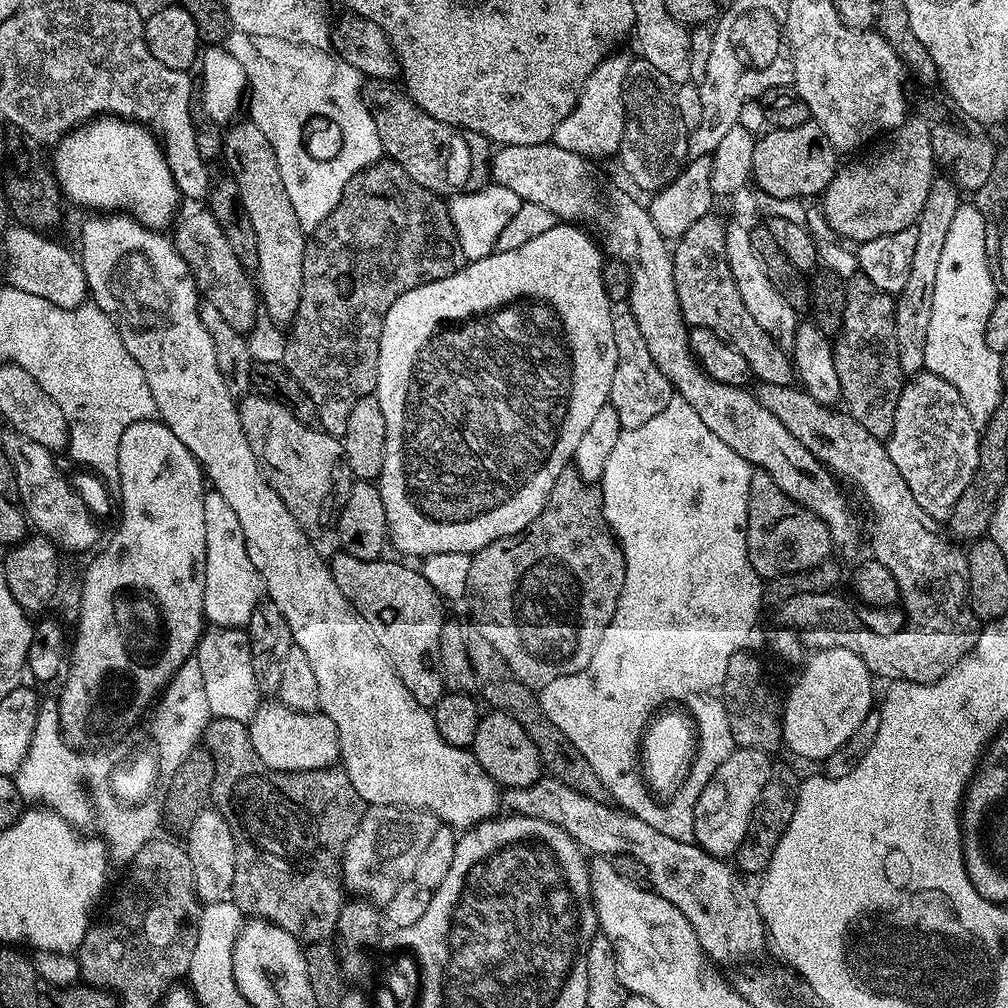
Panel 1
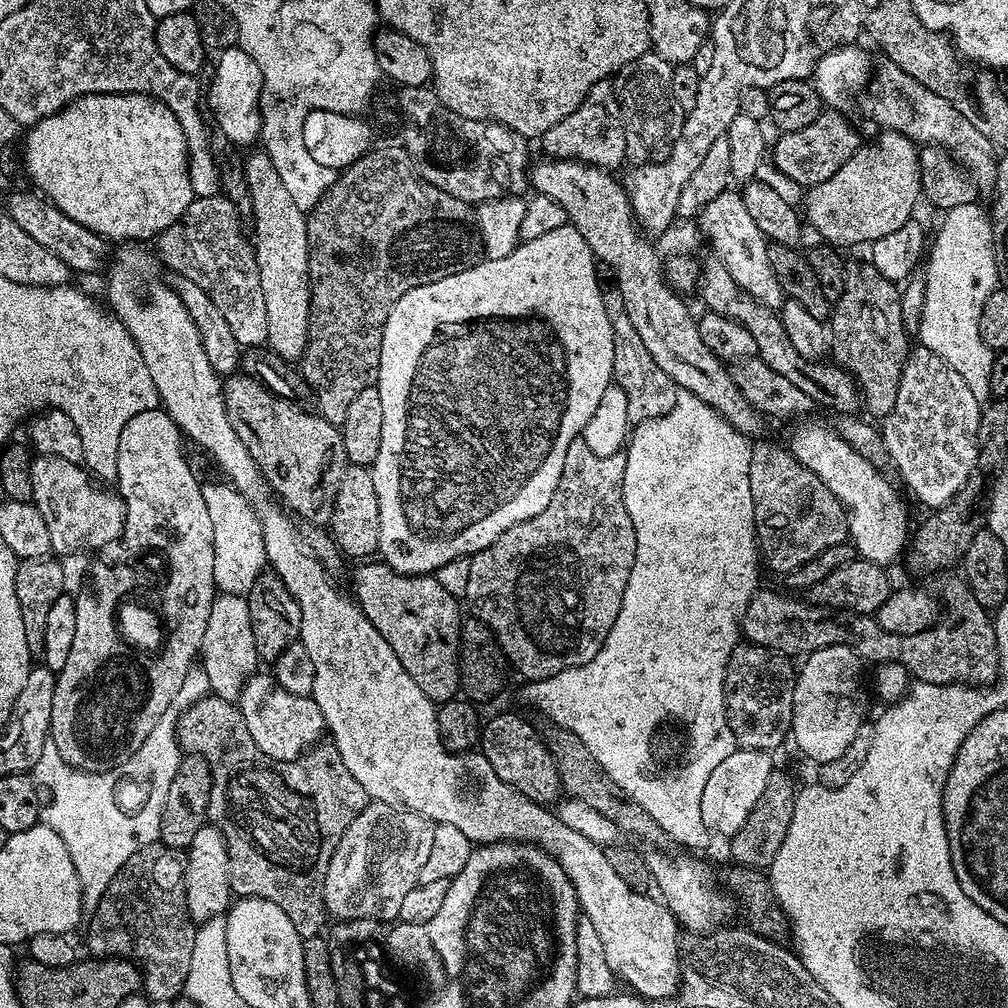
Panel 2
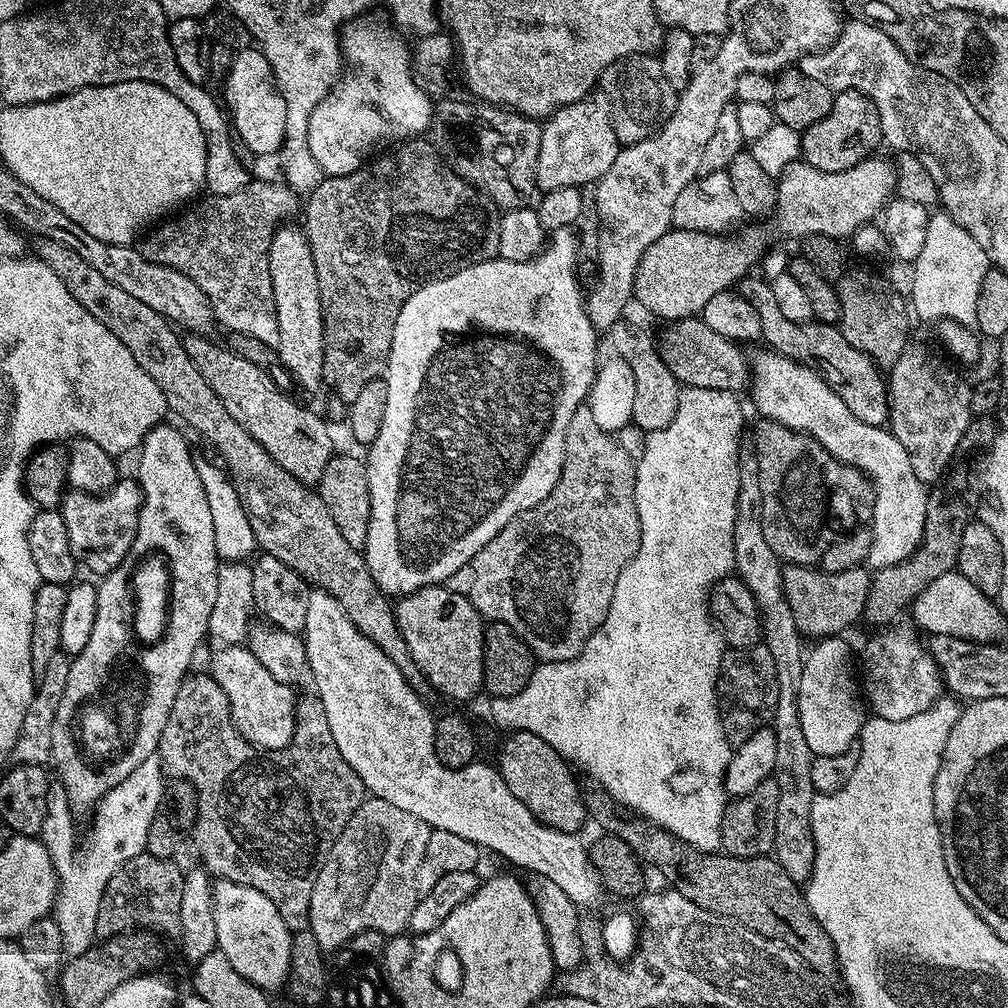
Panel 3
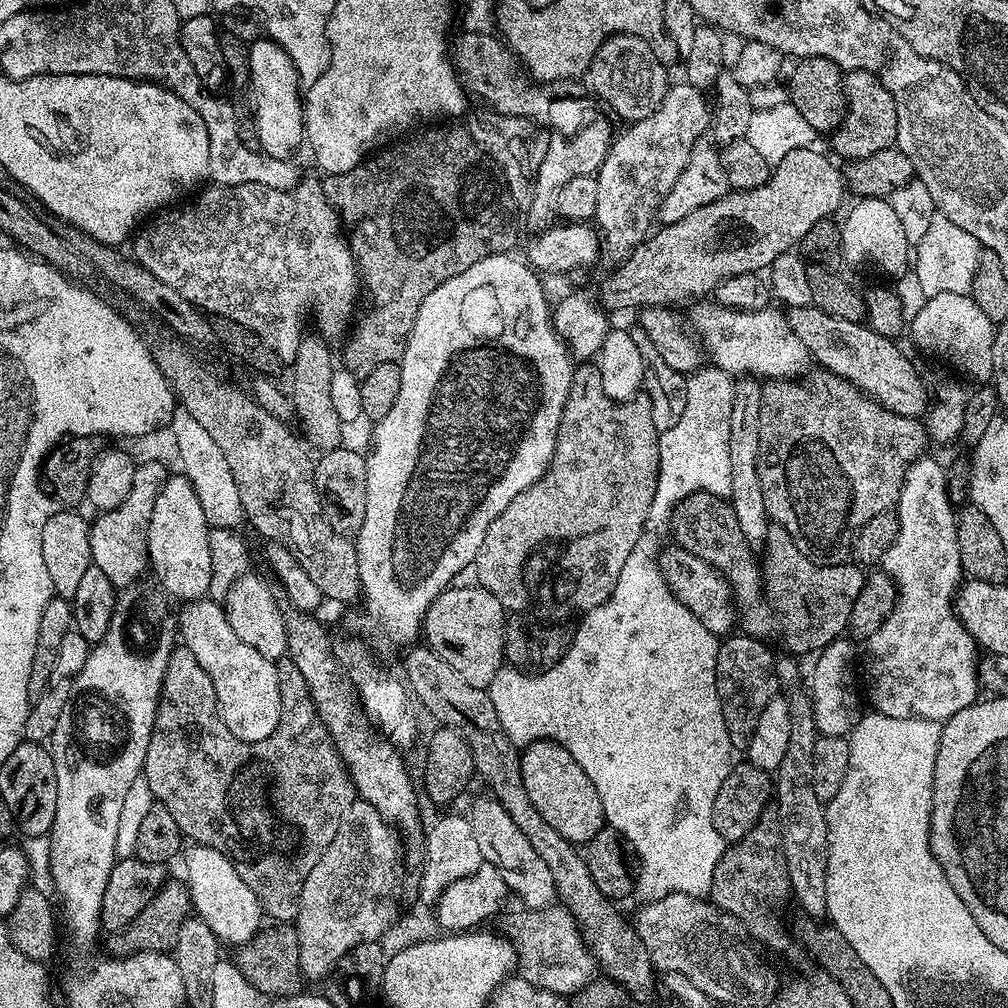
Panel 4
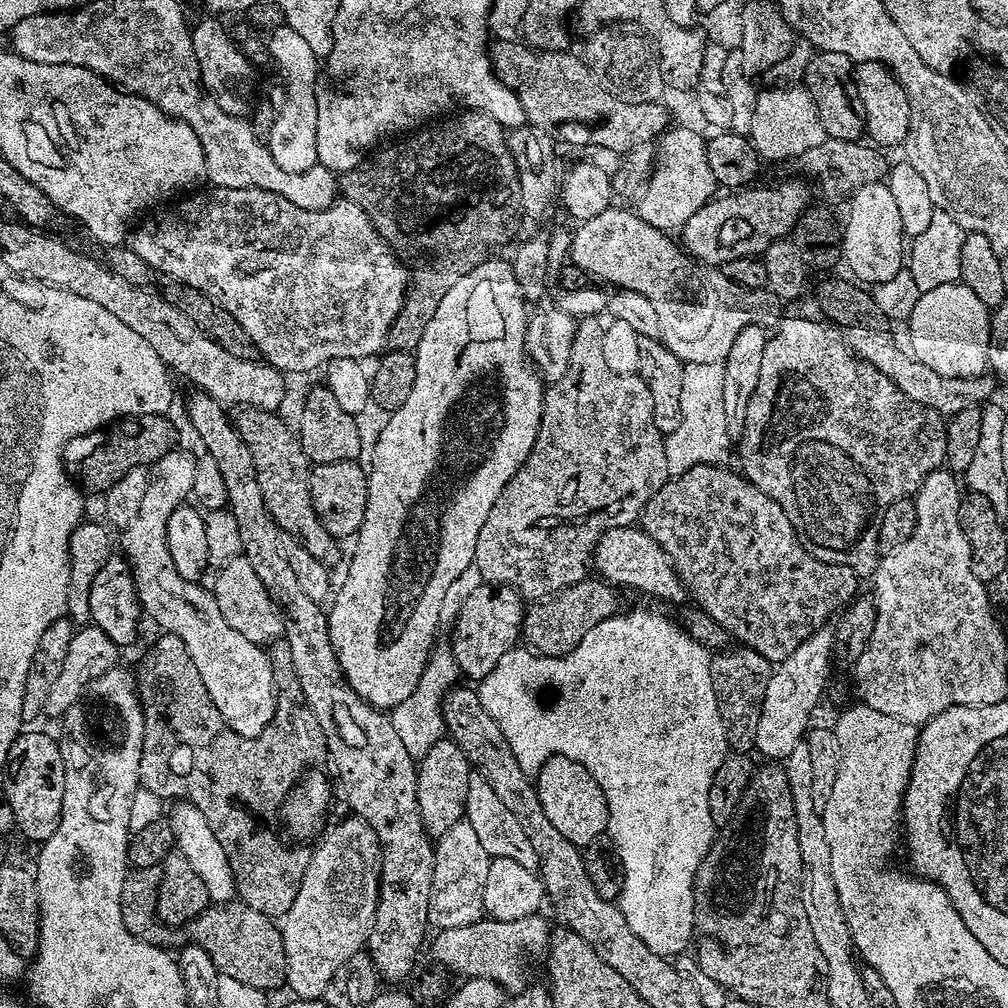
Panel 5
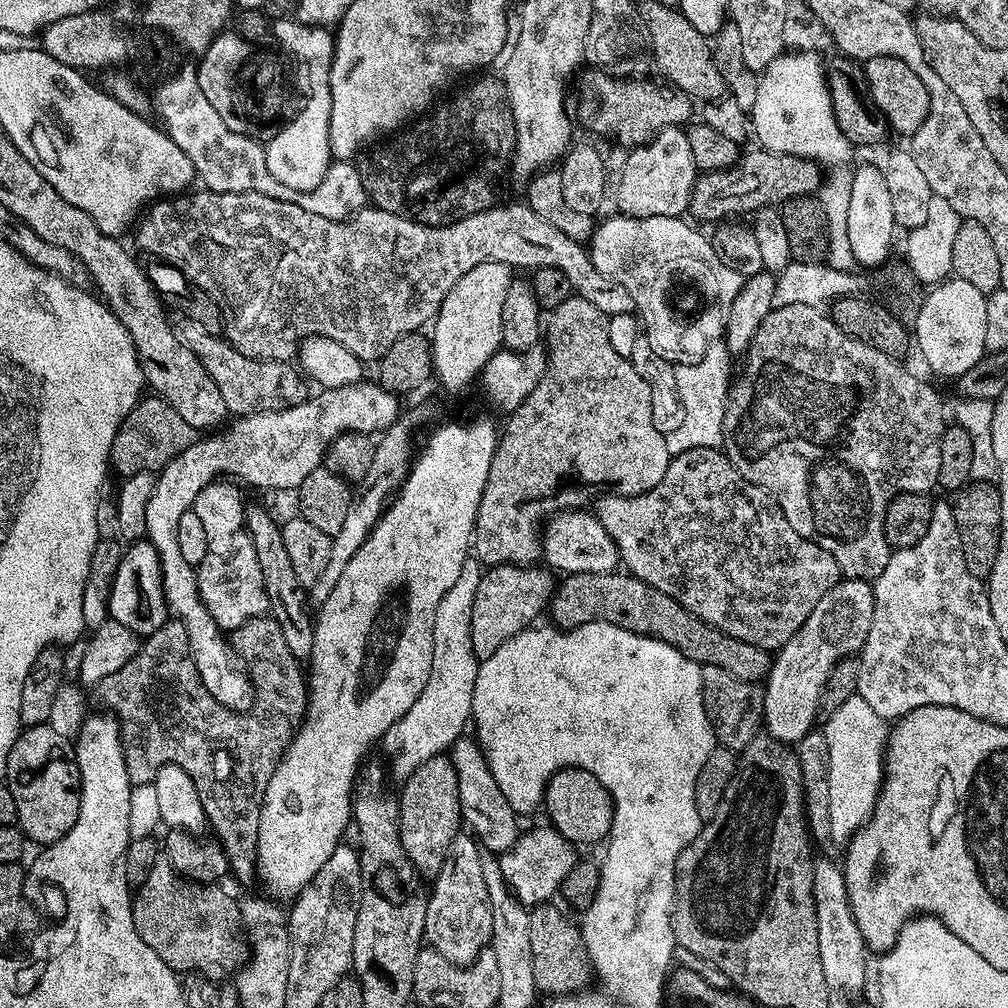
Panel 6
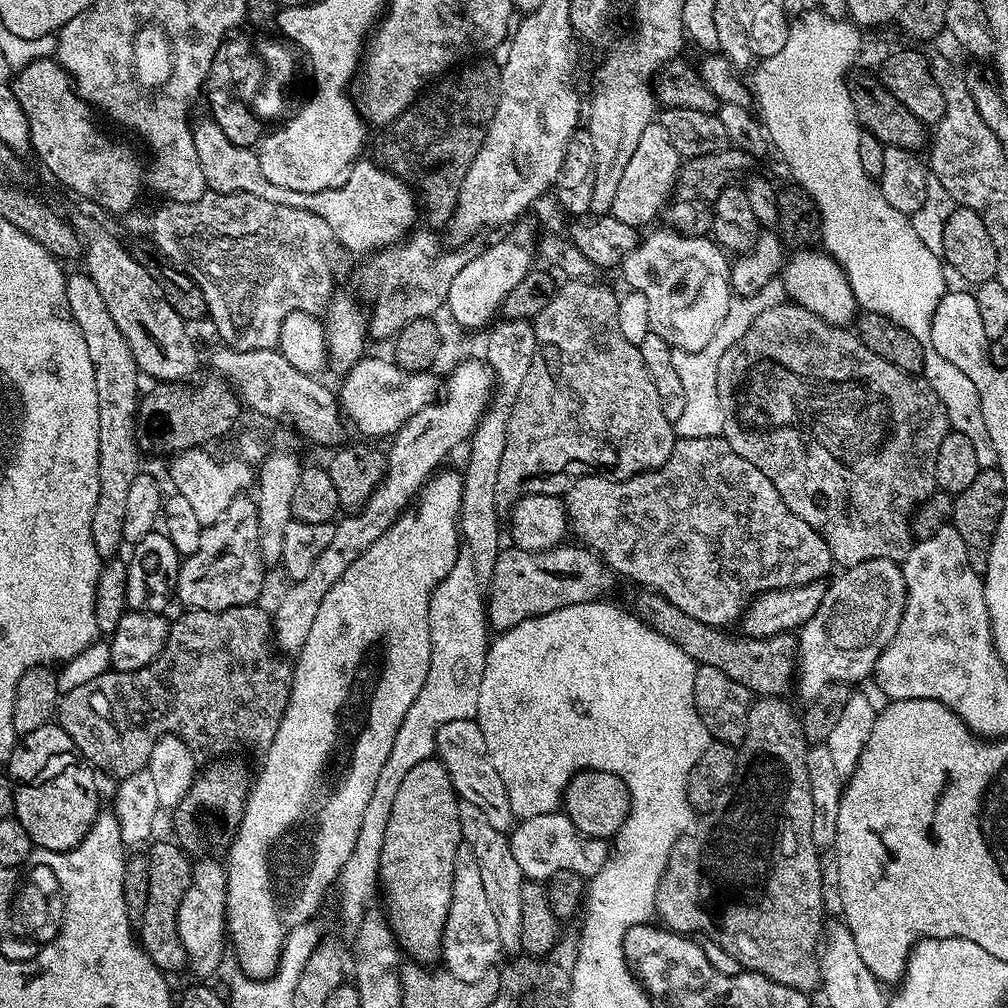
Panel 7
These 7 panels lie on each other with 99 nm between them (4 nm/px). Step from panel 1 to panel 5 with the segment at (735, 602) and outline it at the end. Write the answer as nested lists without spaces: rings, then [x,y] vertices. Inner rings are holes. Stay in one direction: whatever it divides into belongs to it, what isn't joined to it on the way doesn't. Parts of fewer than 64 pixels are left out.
[[[685,364],[682,374],[682,422],[678,422],[678,430],[667,433],[664,441],[669,469],[682,473],[695,464],[723,465],[727,461],[724,459],[734,440],[728,430],[726,406],[722,402],[723,385],[723,364]],[[636,608],[633,612],[624,610],[617,615],[606,618],[602,622],[596,623],[586,634],[579,637],[575,641],[575,644],[576,648],[572,649],[571,647],[561,656],[544,656],[540,653],[535,653],[524,646],[517,646],[510,649],[506,654],[502,654],[502,658],[498,658],[498,666],[494,666],[494,670],[490,670],[490,674],[486,674],[486,678],[479,681],[478,691],[480,694],[480,701],[482,702],[482,706],[486,706],[486,714],[490,714],[490,718],[494,718],[494,722],[498,722],[502,734],[506,738],[507,744],[510,746],[511,753],[514,754],[514,758],[518,760],[518,764],[524,773],[529,776],[534,776],[550,757],[562,756],[570,758],[571,761],[576,761],[579,765],[584,766],[586,770],[590,771],[590,776],[594,778],[594,782],[598,782],[598,786],[602,786],[602,794],[608,803],[609,829],[611,829],[613,833],[616,831],[620,836],[624,836],[628,832],[628,844],[617,843],[615,845],[616,858],[620,861],[624,878],[624,884],[620,888],[620,895],[618,897],[619,910],[626,918],[626,926],[630,926],[630,930],[632,930],[634,934],[646,944],[650,951],[665,958],[676,958],[676,955],[687,946],[688,939],[690,939],[691,936],[694,936],[694,929],[696,927],[696,915],[694,914],[694,906],[696,905],[696,871],[698,870],[698,866],[702,866],[702,858],[706,858],[706,854],[710,850],[712,841],[715,840],[718,835],[718,826],[712,820],[712,815],[710,814],[710,786],[714,782],[714,774],[718,774],[718,766],[722,766],[722,762],[727,758],[730,751],[728,743],[726,742],[726,730],[722,726],[722,714],[718,710],[718,698],[714,694],[714,682],[710,678],[710,662],[712,661],[713,653],[709,651],[709,649],[703,648],[703,646],[701,646],[694,638],[690,638],[690,634],[685,632],[683,627],[681,627],[677,621],[675,624],[670,617],[663,616],[660,612],[647,612],[644,608]]]

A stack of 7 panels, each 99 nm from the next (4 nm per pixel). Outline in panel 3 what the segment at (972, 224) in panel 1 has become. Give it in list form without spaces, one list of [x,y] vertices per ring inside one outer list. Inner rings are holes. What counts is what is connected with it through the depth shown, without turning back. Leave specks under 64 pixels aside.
[[[943,210],[933,211],[928,218],[922,254],[918,254],[911,265],[911,309],[924,320],[940,322],[947,318],[952,322],[975,321],[978,290],[989,267],[986,250],[982,250],[982,246],[978,246],[978,242],[974,242],[974,238],[970,238],[970,234],[958,222],[954,222],[951,214]]]

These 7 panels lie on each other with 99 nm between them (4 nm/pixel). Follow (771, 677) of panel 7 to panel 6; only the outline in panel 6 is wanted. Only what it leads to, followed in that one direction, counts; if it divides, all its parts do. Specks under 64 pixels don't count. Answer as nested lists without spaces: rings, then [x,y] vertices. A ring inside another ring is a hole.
[[[627,571],[574,572],[565,575],[563,579],[564,581],[561,579],[557,583],[556,591],[552,593],[552,603],[550,605],[551,623],[561,630],[576,628],[584,623],[594,623],[596,621],[613,623],[614,626],[621,627],[624,630],[666,642],[670,646],[674,646],[674,650],[686,654],[686,658],[690,658],[695,664],[722,666],[722,670],[730,670],[730,674],[734,674],[734,678],[760,682],[767,677],[770,656],[764,649],[758,646],[750,646],[750,642],[742,642],[738,638],[730,638],[722,630],[718,630],[714,626],[702,622],[702,618],[690,614],[690,610],[686,610],[686,606],[674,602],[674,598],[670,598],[670,594],[662,594],[662,590],[642,582],[638,577],[629,574]]]

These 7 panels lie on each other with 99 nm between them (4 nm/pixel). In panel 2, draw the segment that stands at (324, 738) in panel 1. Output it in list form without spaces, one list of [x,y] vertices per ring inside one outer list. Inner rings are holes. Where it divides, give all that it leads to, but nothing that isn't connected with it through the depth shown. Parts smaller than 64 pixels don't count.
[[[253,674],[240,691],[238,707],[250,730],[250,738],[270,760],[299,760],[309,748],[325,735],[324,715],[311,696],[298,696],[282,690],[271,675]]]

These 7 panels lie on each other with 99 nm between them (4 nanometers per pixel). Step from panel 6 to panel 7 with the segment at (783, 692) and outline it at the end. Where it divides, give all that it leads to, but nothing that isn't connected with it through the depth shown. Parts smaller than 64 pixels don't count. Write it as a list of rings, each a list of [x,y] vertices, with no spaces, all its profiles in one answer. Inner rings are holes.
[[[874,558],[853,568],[844,568],[841,576],[825,587],[824,598],[818,610],[799,629],[800,636],[800,696],[811,702],[828,684],[855,685],[855,680],[864,680],[876,671],[880,652],[894,638],[902,622],[904,603],[908,591],[904,585],[904,569],[897,561]]]

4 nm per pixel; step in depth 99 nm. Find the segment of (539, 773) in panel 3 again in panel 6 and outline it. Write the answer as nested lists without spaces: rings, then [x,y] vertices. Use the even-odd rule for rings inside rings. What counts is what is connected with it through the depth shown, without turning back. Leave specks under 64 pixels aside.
[[[564,768],[558,770],[549,780],[545,788],[542,803],[543,811],[548,811],[551,827],[572,843],[596,844],[607,832],[613,831],[612,818],[614,815],[614,801],[608,793],[608,788],[602,782],[580,768]]]

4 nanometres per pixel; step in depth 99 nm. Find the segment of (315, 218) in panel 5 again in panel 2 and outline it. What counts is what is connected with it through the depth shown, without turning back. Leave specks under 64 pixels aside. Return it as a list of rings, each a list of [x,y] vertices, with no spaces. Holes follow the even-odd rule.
[[[223,194],[195,197],[182,218],[155,237],[154,252],[165,269],[173,268],[176,276],[184,276],[210,294],[210,302],[222,310],[240,345],[260,346],[268,338],[266,298],[262,298],[256,253],[240,229],[240,216],[241,209]]]

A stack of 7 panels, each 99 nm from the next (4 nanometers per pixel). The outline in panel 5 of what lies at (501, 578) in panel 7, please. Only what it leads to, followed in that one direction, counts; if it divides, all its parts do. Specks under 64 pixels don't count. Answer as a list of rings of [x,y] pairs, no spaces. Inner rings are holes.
[[[480,584],[478,590],[474,590],[474,594],[462,602],[462,610],[458,610],[451,629],[450,643],[454,658],[465,677],[469,676],[473,682],[484,680],[486,674],[498,666],[498,658],[517,647],[522,636],[525,611],[525,601],[505,584]]]

